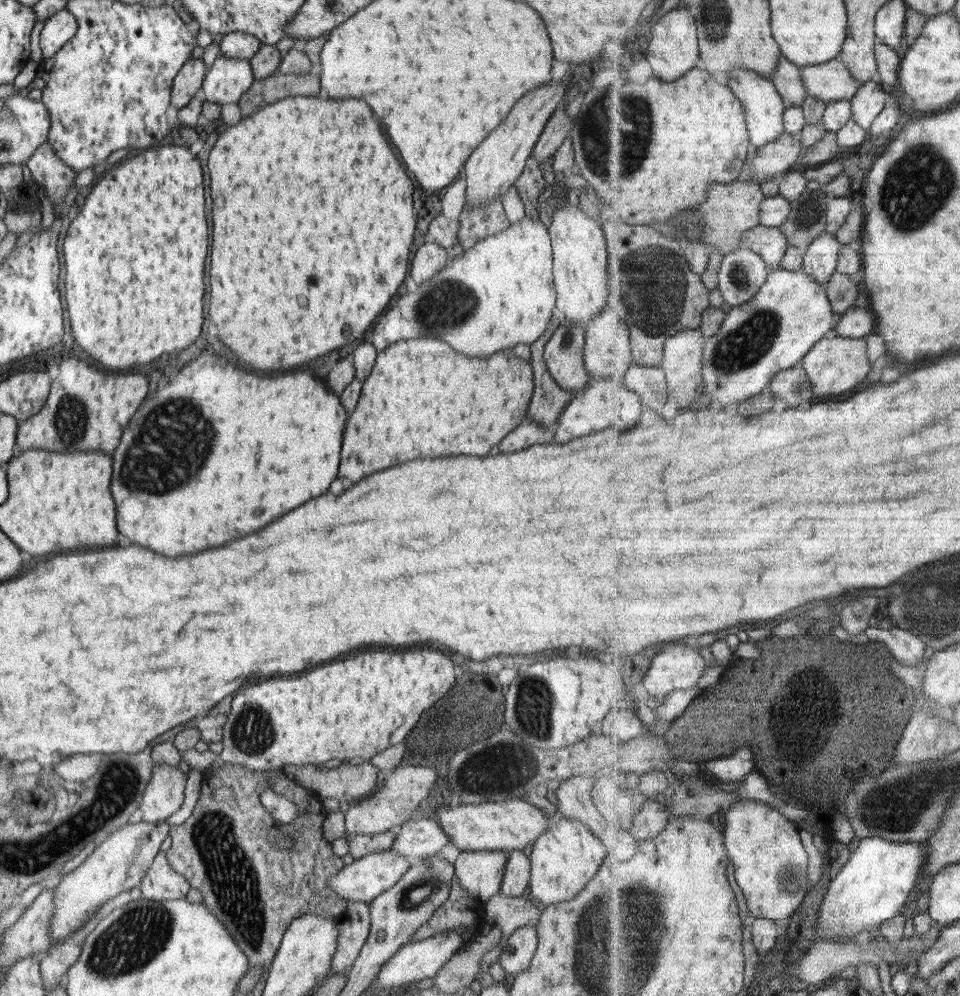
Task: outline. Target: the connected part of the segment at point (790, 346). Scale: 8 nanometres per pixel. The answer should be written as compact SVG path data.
M775 267L760 294L744 305L733 307L726 317L724 328L708 338L704 355L706 392L714 398L713 402L722 402L724 408L759 396L770 389L777 374L801 366L812 349L824 340L826 334L836 330L840 322L825 283L814 278L806 269L788 270Z

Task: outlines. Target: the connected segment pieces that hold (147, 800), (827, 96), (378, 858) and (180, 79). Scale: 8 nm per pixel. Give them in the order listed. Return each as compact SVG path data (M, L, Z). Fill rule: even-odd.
M156 764L139 806L143 813L142 821L162 823L180 810L184 802L186 778L187 774L179 766Z
M841 58L825 64L806 66L803 70L804 82L810 94L819 96L828 103L852 101L864 85L864 82L854 77L847 62Z
M394 850L380 851L353 861L341 871L333 870L327 880L327 885L334 894L336 893L342 898L368 904L373 898L394 886L410 867L410 862L405 859L404 855L400 855Z
M202 58L187 60L173 80L172 106L179 109L186 107L195 96L201 94L205 76L206 66Z

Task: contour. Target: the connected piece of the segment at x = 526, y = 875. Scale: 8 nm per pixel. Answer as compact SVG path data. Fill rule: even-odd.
M511 850L505 864L505 873L500 893L509 897L520 897L528 888L531 877L531 862L522 850Z

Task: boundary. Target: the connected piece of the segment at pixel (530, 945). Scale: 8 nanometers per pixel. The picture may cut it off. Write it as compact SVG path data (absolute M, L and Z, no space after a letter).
M533 925L517 928L504 942L500 964L506 973L517 975L524 972L537 951L537 929Z

